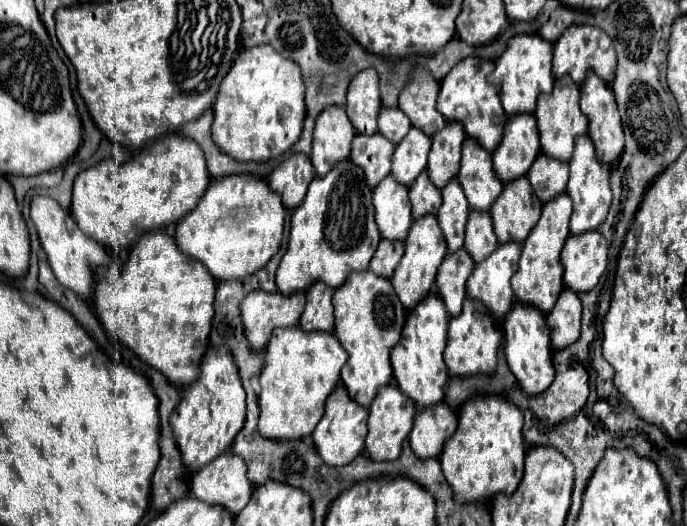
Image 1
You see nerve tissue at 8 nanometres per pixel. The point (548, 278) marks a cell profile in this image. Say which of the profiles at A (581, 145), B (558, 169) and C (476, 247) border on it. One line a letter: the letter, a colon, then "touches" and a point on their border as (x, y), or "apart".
A: touches (572, 211)
B: touches (553, 197)
C: apart

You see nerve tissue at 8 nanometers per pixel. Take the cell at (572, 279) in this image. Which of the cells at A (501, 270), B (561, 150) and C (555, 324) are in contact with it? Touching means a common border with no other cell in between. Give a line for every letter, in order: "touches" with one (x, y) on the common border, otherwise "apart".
A: apart
B: apart
C: touches (572, 290)

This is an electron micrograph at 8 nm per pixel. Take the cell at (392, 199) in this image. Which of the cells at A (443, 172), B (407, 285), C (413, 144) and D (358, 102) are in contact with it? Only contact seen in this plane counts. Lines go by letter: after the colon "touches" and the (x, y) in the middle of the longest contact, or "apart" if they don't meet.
A: apart
B: touches (408, 230)
C: touches (398, 181)
D: apart

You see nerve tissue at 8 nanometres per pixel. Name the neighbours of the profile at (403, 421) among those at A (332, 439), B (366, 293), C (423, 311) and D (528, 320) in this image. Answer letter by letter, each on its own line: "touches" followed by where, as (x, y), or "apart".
A: touches (367, 430)
B: touches (376, 392)
C: touches (407, 394)
D: apart

